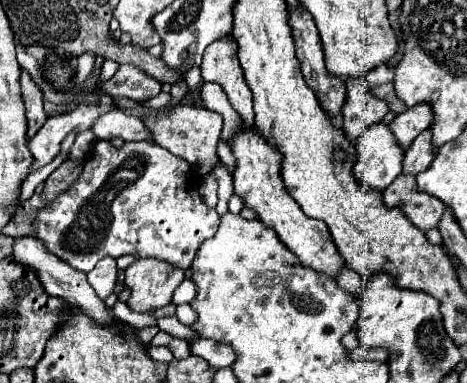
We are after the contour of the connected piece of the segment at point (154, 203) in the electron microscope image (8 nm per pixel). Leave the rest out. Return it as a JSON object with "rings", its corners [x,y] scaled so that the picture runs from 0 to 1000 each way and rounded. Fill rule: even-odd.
{"rings":[[[208,368],[195,410],[182,415],[173,457],[148,488],[148,499],[135,499],[118,525],[84,546],[71,619],[84,619],[84,629],[92,629],[101,650],[109,650],[109,661],[178,713],[191,713],[221,671],[251,676],[259,666],[289,666],[298,676],[328,671],[400,708],[430,634],[460,614],[469,593],[469,561],[486,556],[486,525],[499,509],[495,452],[473,426],[465,426],[456,452],[469,473],[469,530],[460,540],[465,551],[439,535],[435,514],[422,499],[409,431],[400,431],[400,420],[392,420],[388,410],[375,410],[358,389],[319,379],[310,368],[268,373],[259,389],[246,389],[233,368]]]}

